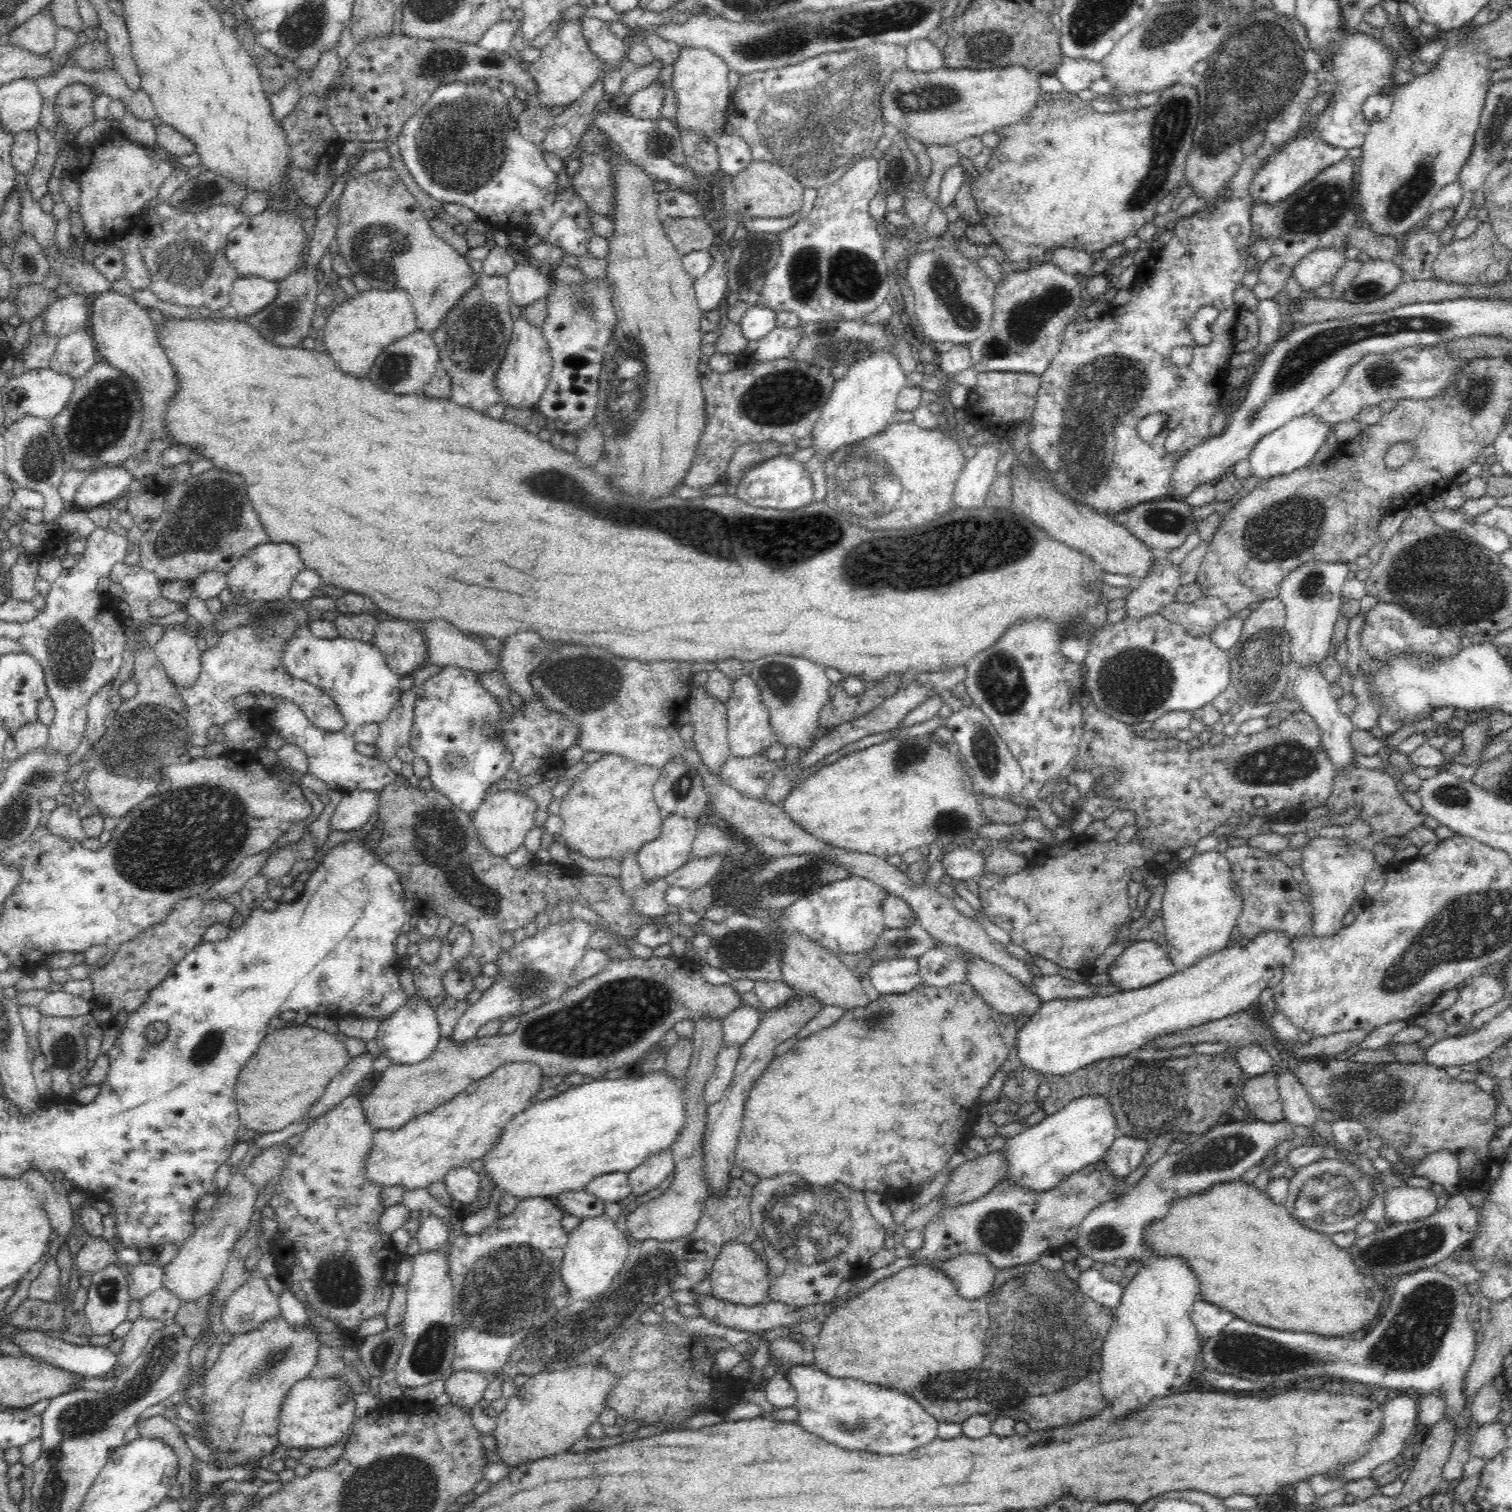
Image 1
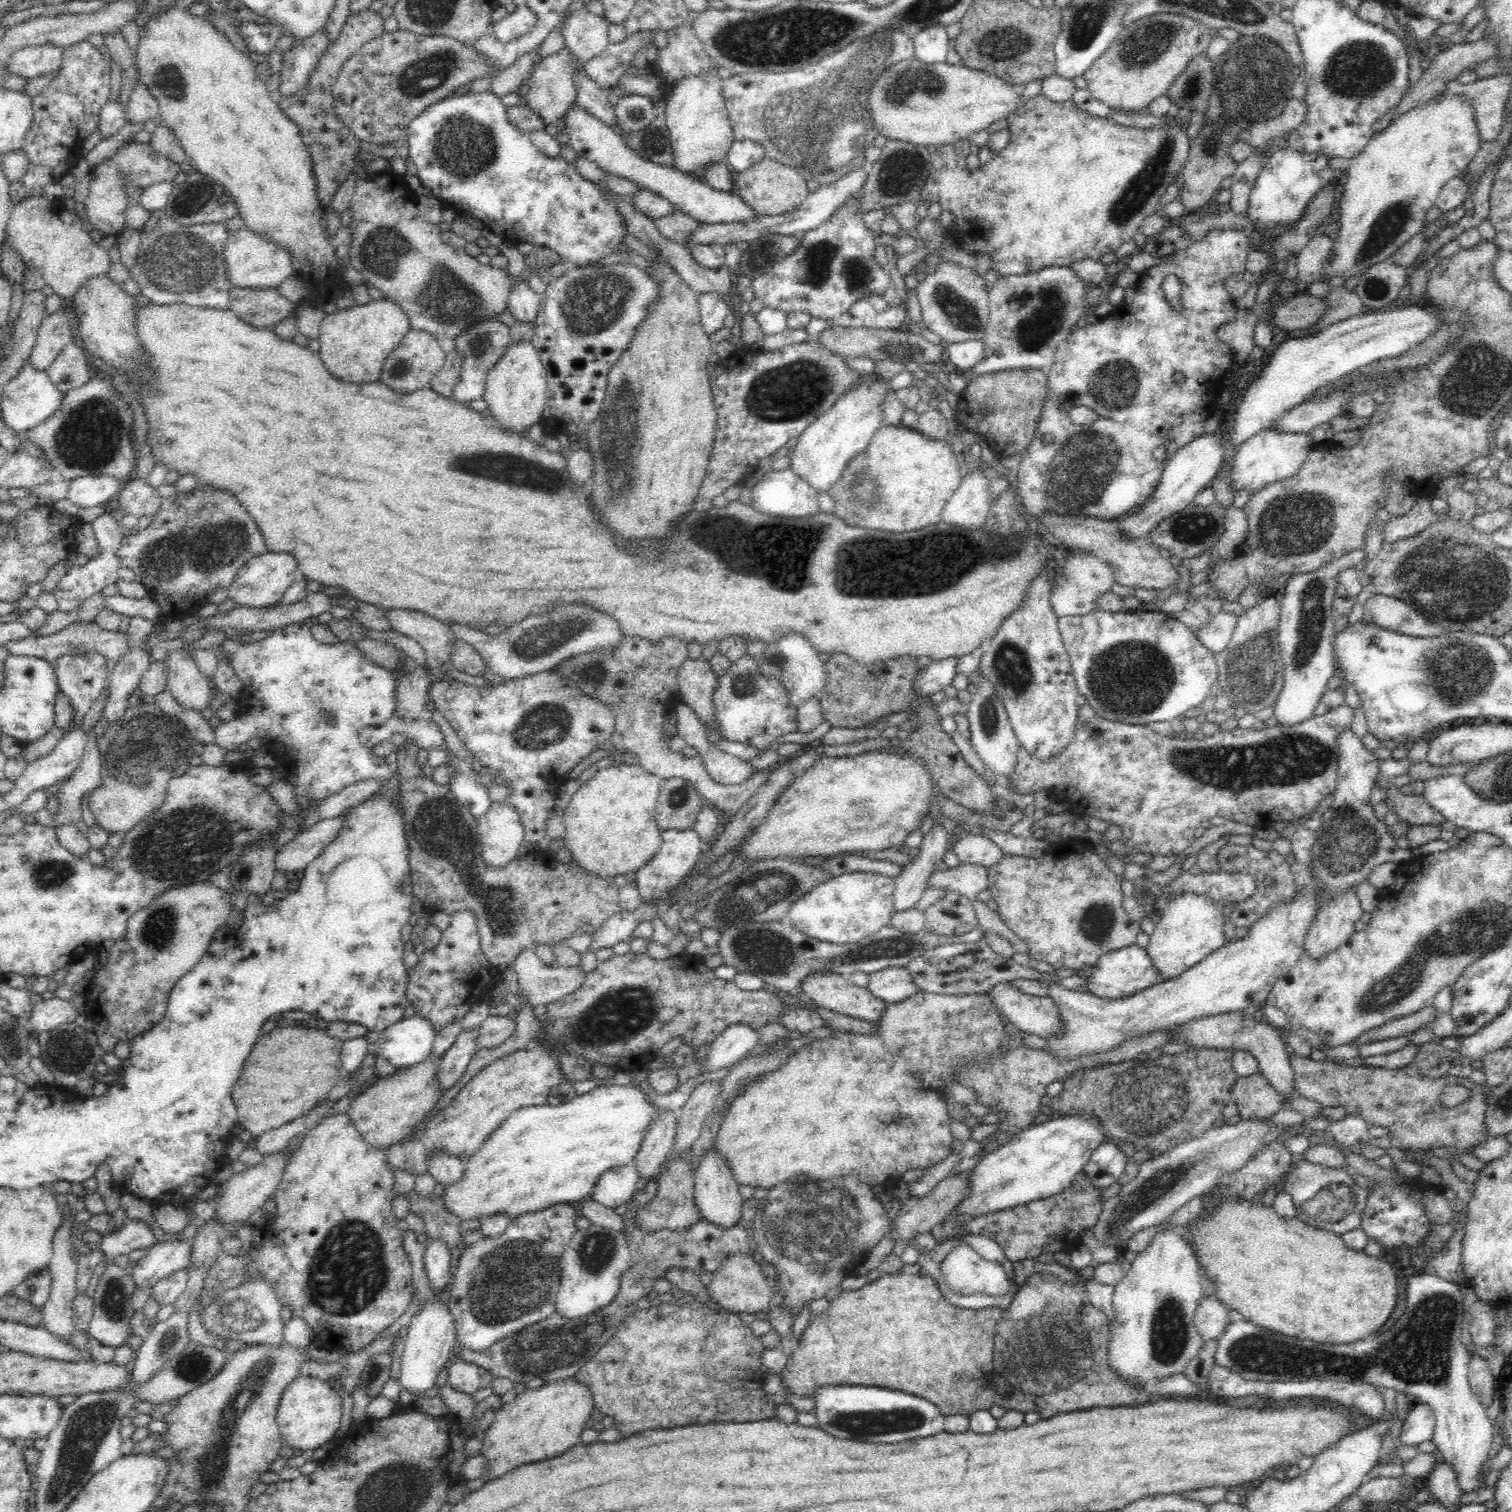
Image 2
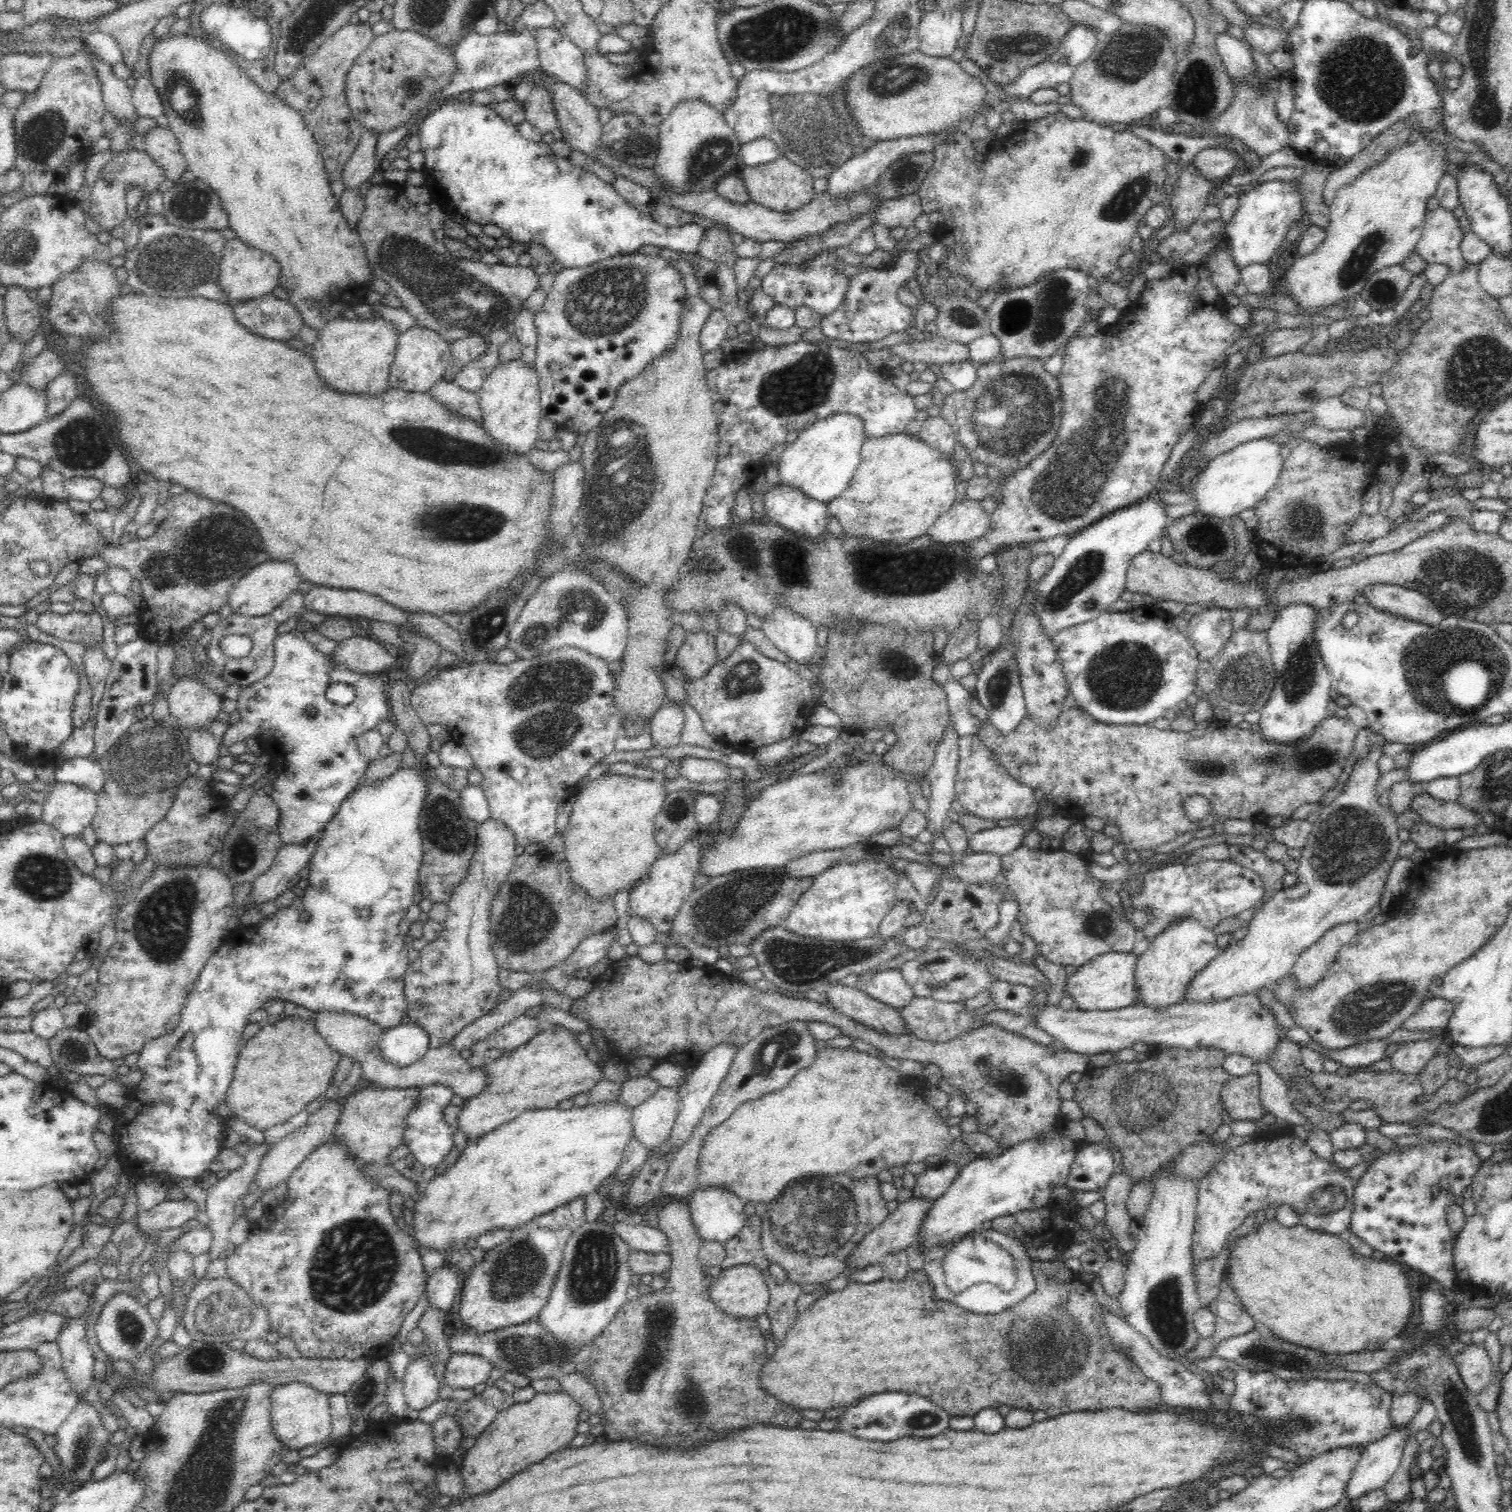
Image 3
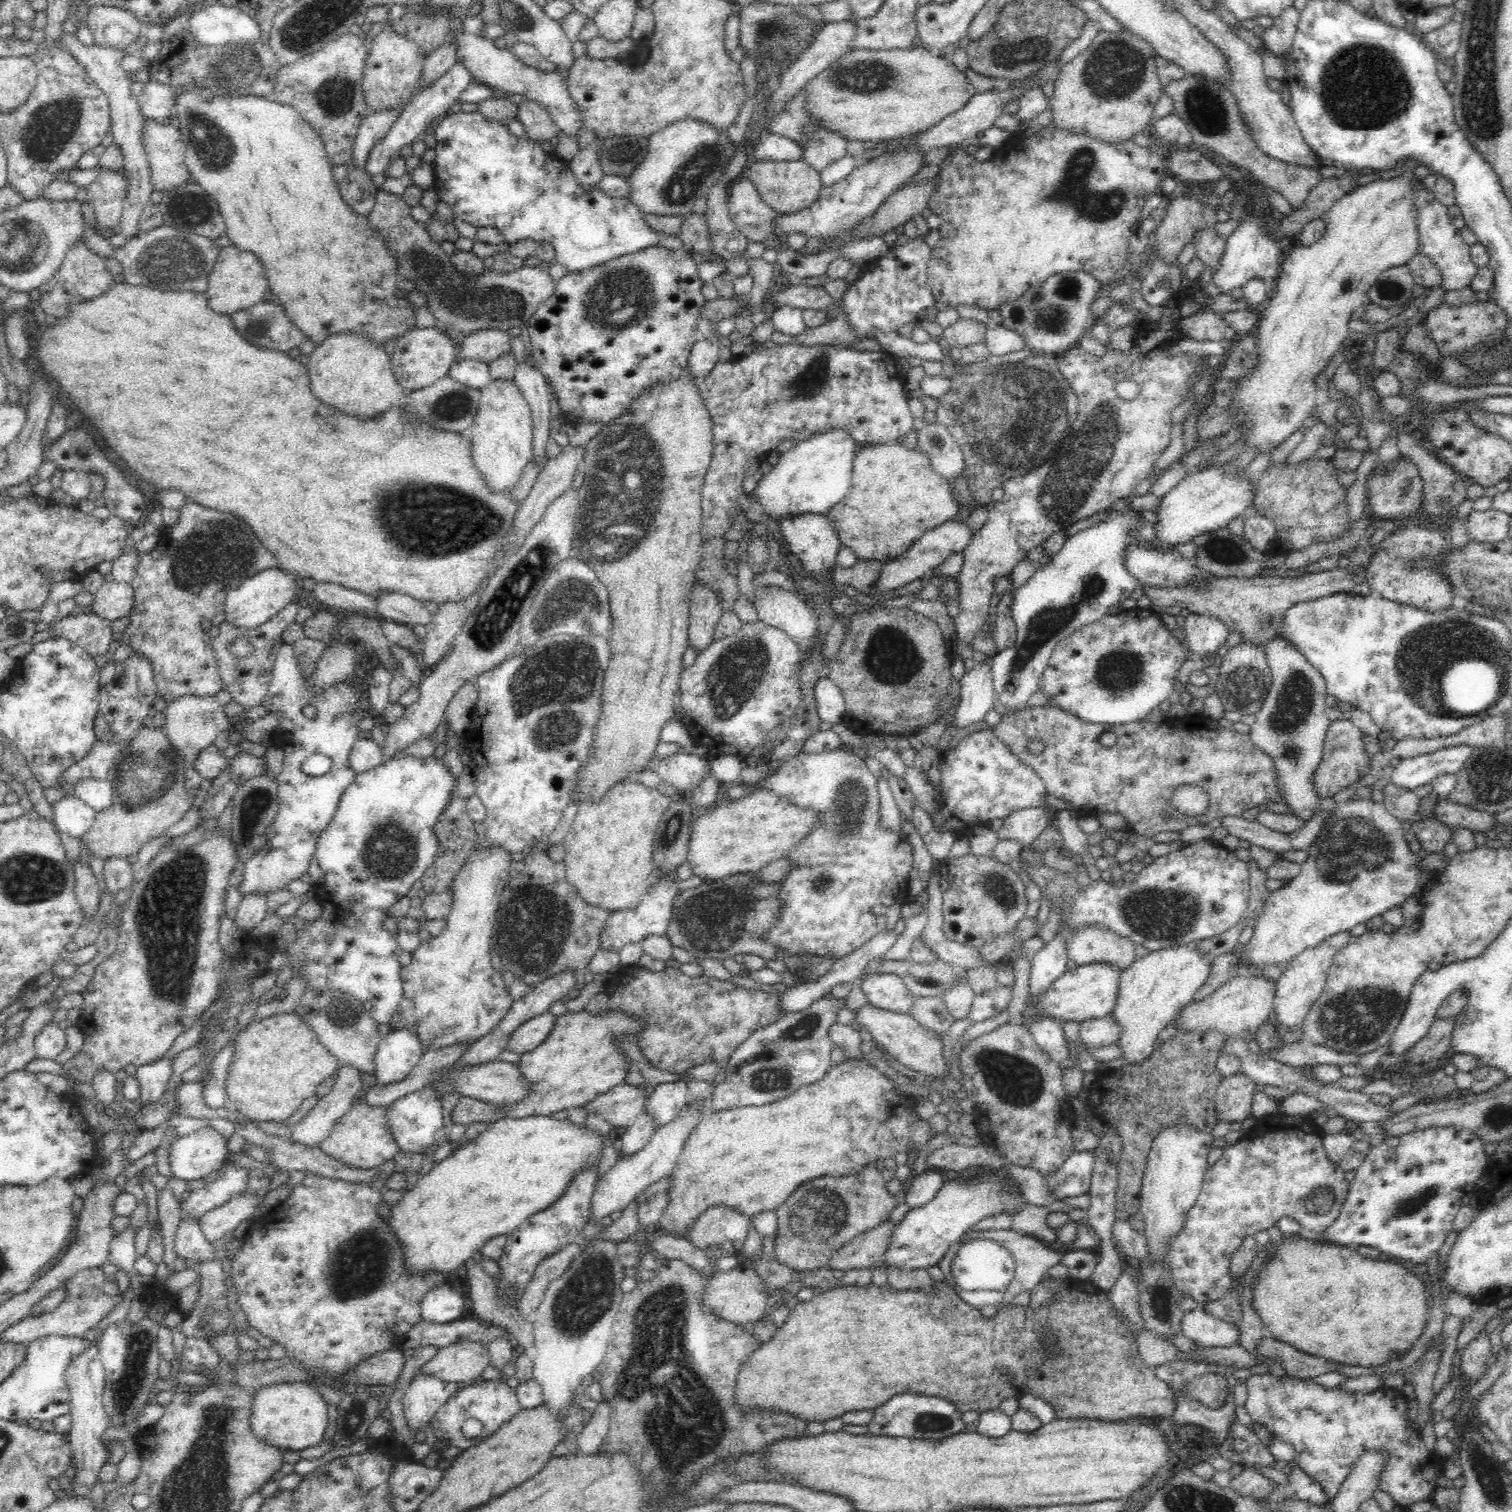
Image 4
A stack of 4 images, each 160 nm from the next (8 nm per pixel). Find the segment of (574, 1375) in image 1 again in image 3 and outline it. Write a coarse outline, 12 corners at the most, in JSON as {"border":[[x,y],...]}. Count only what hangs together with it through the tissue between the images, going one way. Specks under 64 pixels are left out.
{"border":[[536,1393],[496,1416],[463,1458],[470,1498],[568,1447],[580,1404]]}

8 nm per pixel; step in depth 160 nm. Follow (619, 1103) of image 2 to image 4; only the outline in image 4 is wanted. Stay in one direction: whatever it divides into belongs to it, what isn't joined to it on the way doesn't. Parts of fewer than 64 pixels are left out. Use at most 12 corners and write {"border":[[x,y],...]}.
{"border":[[489,1123],[386,1217],[412,1275],[447,1275],[554,1204],[605,1138]]}

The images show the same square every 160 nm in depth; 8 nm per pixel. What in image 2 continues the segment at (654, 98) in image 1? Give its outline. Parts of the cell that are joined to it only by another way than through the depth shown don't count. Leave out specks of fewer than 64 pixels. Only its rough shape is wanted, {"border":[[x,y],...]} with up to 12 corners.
{"border":[[622,95],[614,106],[619,126],[645,129],[658,116],[648,96]]}

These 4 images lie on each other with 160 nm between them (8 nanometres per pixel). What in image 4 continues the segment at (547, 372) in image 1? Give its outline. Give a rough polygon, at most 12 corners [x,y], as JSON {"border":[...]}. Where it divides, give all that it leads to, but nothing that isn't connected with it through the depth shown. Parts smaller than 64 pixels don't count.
{"border":[[514,380],[480,389],[472,460],[496,492],[533,458],[532,411]]}

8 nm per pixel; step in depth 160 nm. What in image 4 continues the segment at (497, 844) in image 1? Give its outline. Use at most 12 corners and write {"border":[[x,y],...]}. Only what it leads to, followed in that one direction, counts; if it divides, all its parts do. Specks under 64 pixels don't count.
{"border":[[479,845],[446,929],[402,966],[393,1028],[434,1051],[488,1034],[512,997],[491,939],[513,859]]}

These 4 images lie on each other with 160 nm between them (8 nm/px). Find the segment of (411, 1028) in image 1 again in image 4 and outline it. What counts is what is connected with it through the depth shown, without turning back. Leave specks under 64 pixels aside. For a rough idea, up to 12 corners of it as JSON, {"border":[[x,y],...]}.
{"border":[[405,1028],[377,1039],[377,1082],[404,1080],[423,1054]]}

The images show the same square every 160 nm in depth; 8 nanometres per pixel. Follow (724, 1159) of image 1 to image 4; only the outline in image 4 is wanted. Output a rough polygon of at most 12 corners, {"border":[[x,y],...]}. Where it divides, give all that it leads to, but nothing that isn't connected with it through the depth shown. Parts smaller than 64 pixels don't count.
{"border":[[708,1206],[686,1238],[727,1256],[746,1248],[751,1217]]}

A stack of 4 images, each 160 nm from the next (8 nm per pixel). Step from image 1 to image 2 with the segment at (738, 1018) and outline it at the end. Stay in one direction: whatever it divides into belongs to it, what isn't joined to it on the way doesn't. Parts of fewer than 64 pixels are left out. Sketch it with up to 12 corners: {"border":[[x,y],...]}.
{"border":[[730,1024],[710,1043],[703,1073],[728,1068],[760,1042]]}

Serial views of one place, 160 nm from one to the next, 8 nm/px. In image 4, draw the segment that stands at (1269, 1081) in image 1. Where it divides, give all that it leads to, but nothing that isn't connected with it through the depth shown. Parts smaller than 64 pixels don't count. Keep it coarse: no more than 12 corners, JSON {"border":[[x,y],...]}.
{"border":[[1243,1073],[1222,1078],[1218,1120],[1252,1116],[1257,1083]]}

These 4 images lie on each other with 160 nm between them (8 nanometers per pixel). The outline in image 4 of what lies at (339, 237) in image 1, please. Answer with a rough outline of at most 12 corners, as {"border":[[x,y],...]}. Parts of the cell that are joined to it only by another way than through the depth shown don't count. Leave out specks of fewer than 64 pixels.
{"border":[[403,195],[366,217],[444,333],[529,322],[555,281],[524,265],[458,272]]}

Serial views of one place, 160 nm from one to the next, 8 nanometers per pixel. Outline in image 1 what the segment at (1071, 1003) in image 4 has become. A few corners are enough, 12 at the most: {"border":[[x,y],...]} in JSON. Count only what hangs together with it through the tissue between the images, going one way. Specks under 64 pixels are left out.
{"border":[[1135,941],[1107,969],[1121,991],[1179,971],[1164,946]]}

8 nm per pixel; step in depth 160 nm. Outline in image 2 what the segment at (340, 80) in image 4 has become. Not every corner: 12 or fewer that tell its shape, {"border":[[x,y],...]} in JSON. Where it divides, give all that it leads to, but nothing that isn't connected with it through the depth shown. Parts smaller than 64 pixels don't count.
{"border":[[378,10],[351,12],[306,86],[276,97],[312,159],[318,206],[352,173],[361,140],[335,114],[333,84],[386,32]]}

